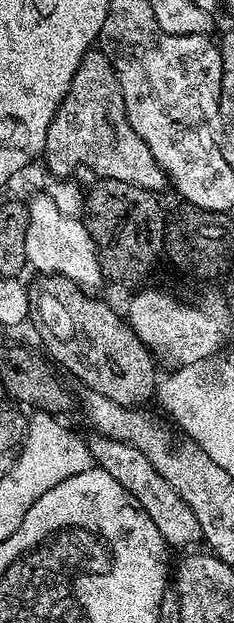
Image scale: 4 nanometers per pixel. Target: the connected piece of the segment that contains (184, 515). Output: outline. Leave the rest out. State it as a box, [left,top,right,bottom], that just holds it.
[87,434,202,549]

